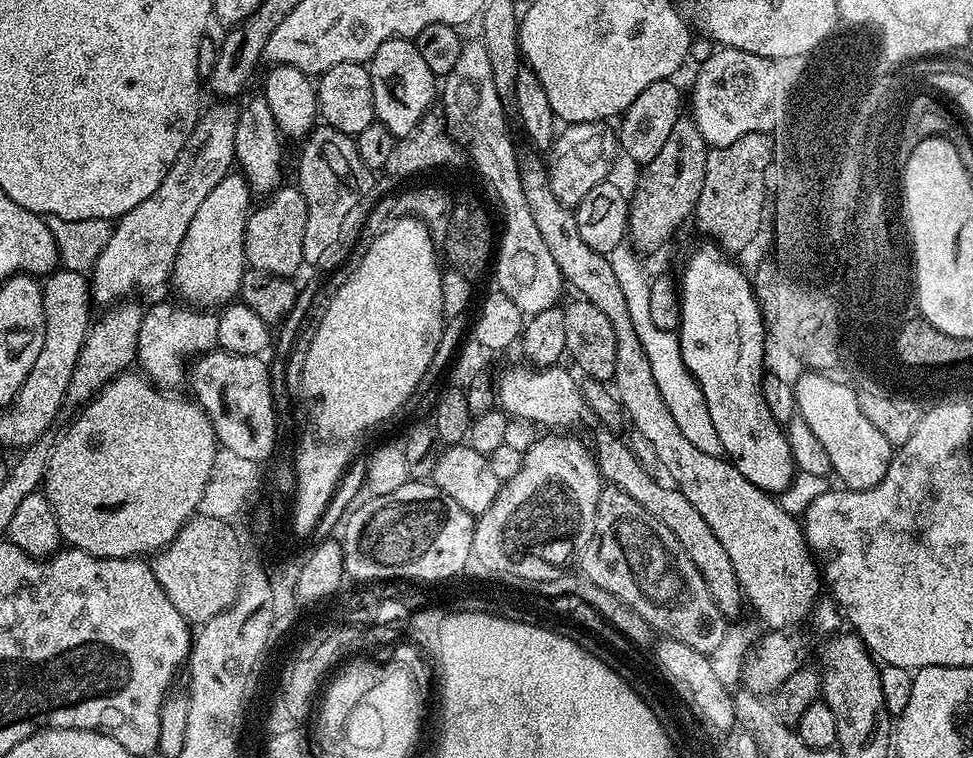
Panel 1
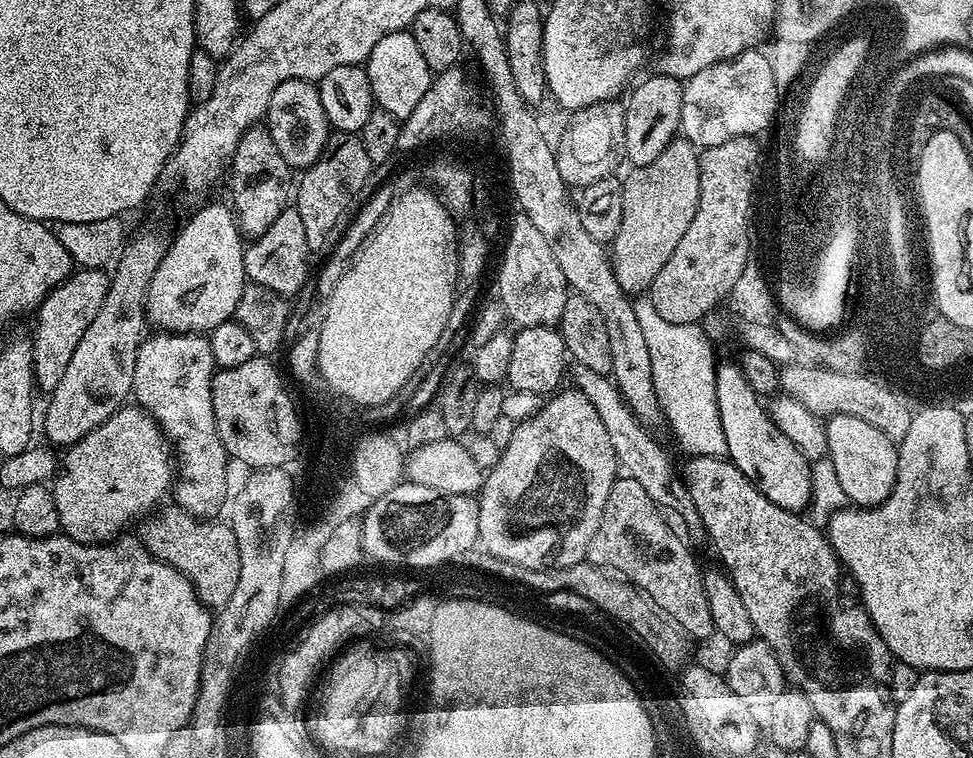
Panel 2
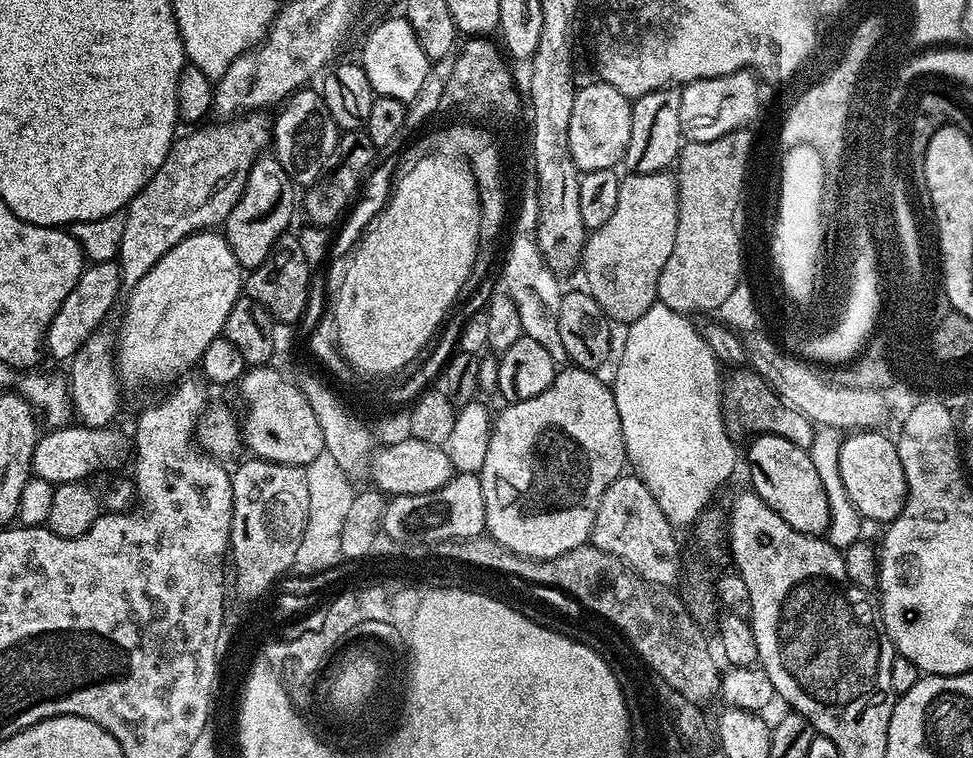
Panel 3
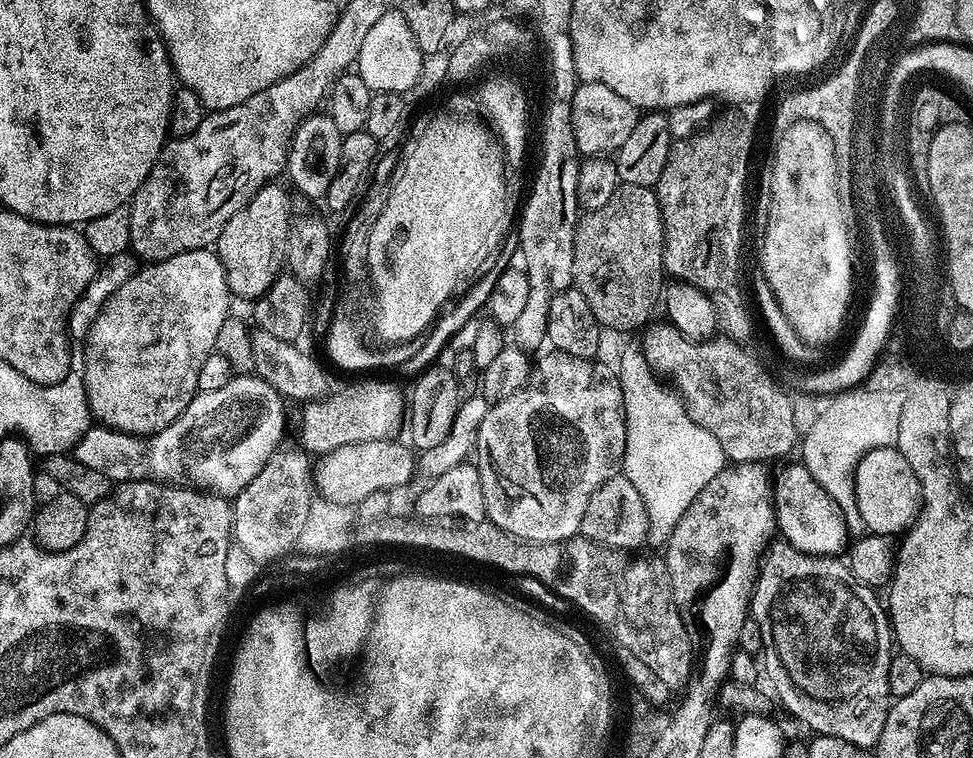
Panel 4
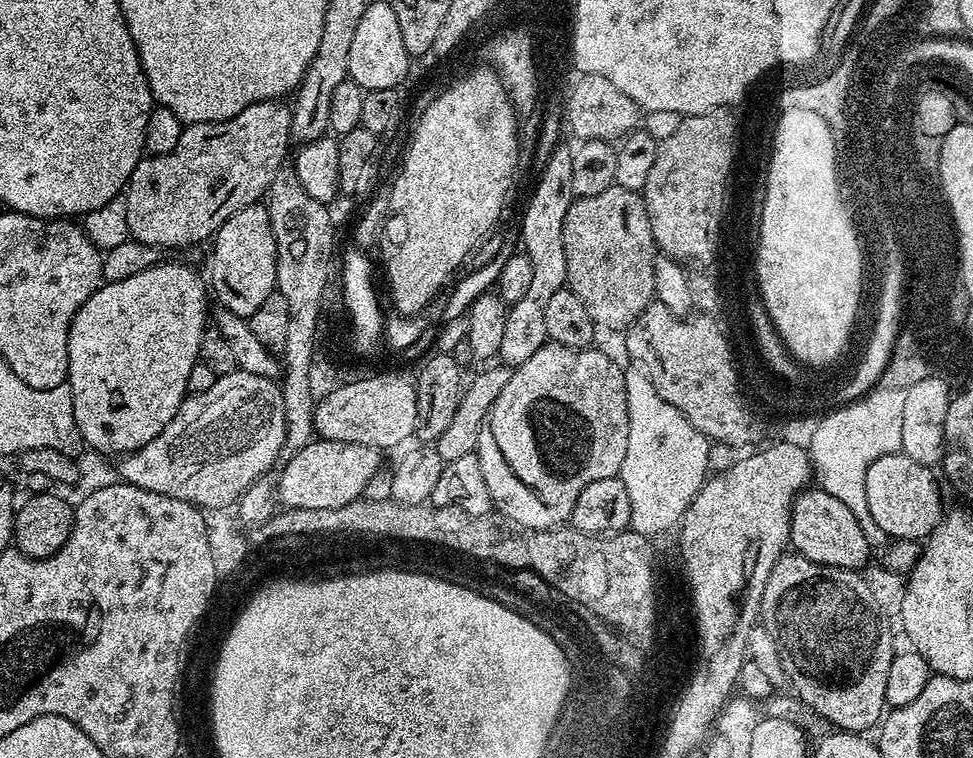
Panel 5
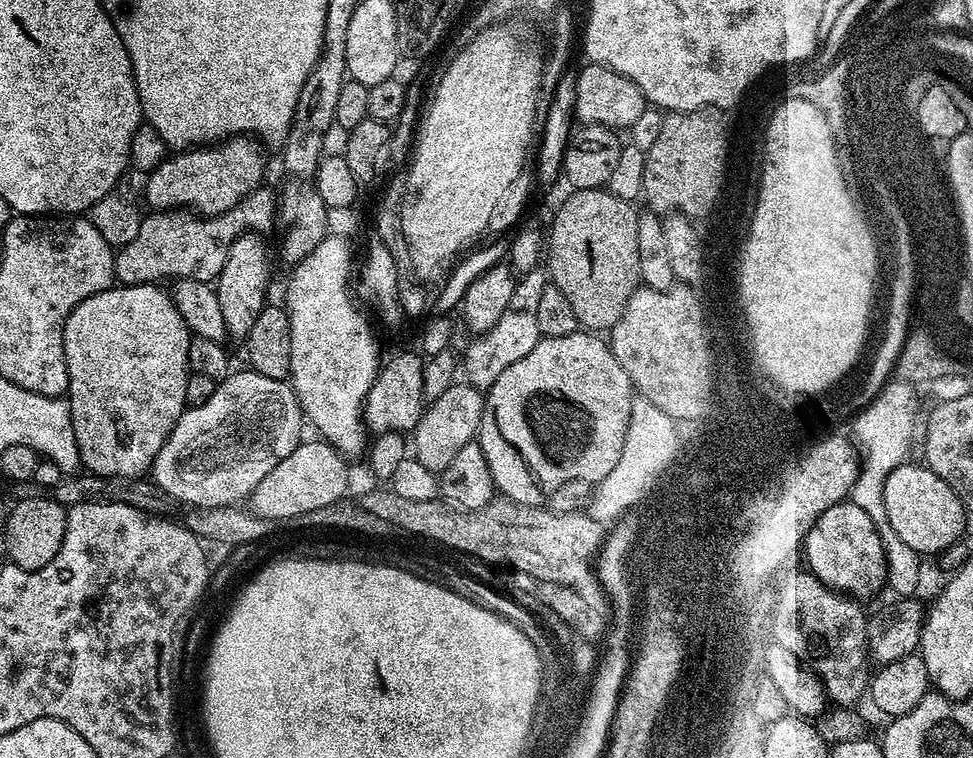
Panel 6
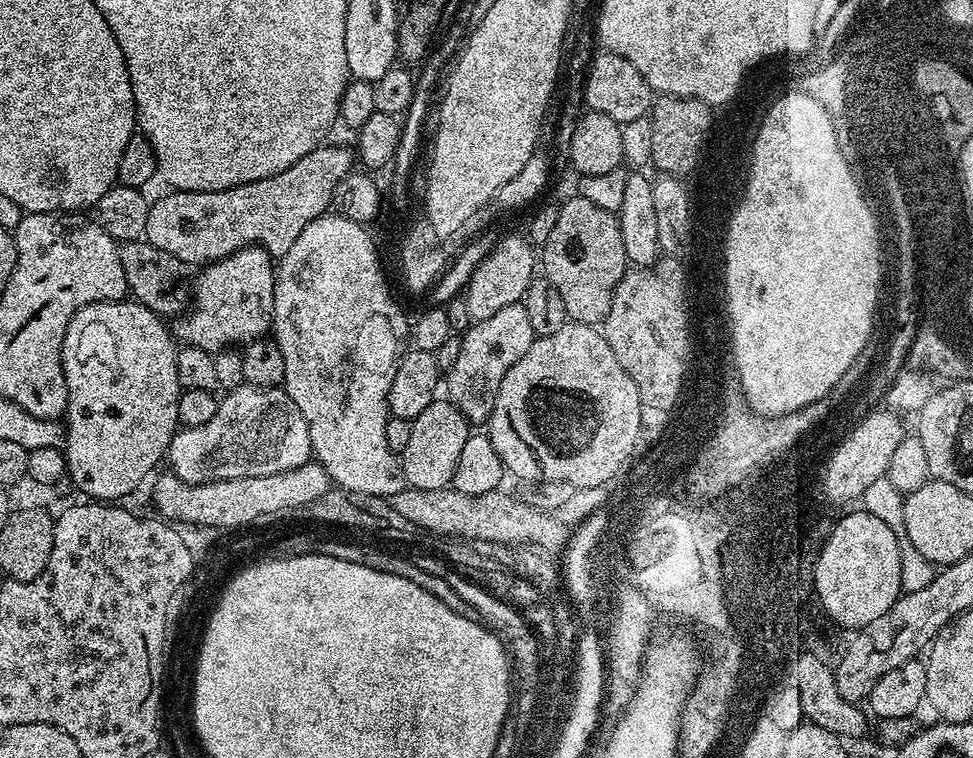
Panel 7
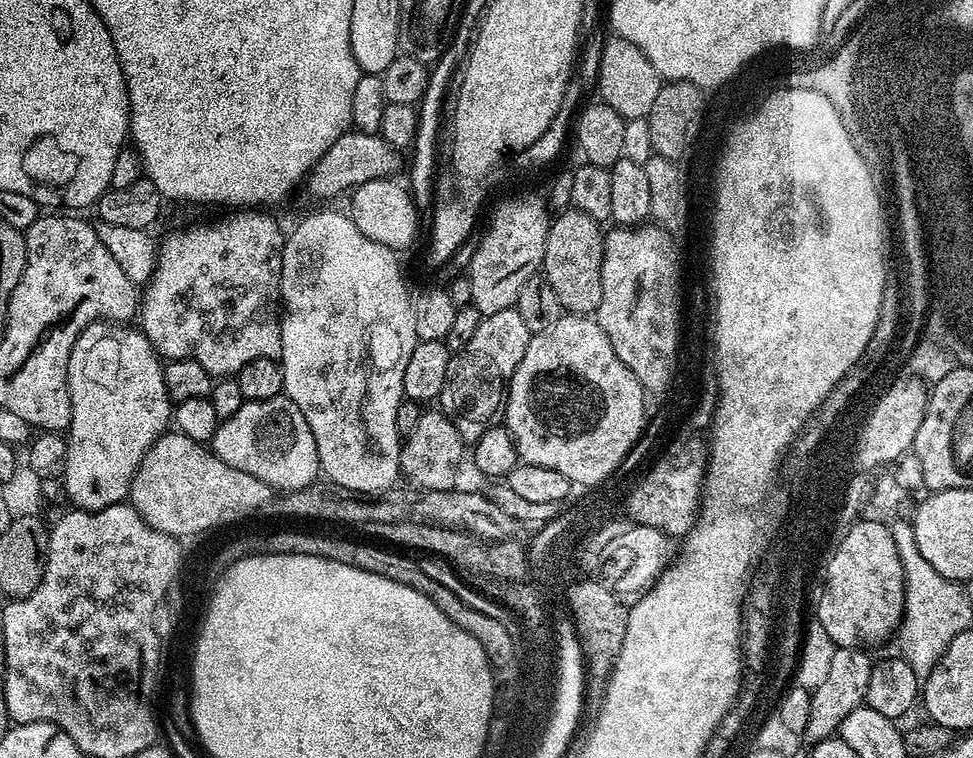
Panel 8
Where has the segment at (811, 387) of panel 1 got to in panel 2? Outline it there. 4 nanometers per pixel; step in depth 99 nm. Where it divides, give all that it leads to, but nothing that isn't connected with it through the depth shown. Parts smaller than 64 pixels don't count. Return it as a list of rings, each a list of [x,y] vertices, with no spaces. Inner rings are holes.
[[[833,415],[826,424],[828,430],[827,459],[832,461],[838,482],[846,490],[849,501],[861,508],[875,508],[894,490],[898,474],[897,441],[886,438],[882,430],[874,430],[862,418]]]

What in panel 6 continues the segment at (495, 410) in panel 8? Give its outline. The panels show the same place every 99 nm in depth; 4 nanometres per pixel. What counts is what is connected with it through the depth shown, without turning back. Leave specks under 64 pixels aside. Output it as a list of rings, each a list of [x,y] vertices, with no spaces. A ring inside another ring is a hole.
[[[535,270],[521,275],[516,282],[516,293],[510,298],[510,306],[502,318],[498,318],[498,326],[486,332],[479,333],[472,344],[462,354],[462,372],[466,375],[467,383],[473,387],[487,390],[513,362],[518,358],[526,358],[530,350],[542,338],[538,330],[538,298],[542,298],[542,290],[550,282],[547,271]]]

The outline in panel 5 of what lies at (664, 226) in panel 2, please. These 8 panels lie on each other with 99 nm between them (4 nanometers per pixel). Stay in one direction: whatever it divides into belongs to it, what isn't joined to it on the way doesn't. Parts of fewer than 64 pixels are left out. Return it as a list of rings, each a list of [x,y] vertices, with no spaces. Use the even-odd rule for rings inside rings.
[[[613,184],[602,190],[602,194],[573,199],[570,210],[566,210],[566,222],[562,222],[562,246],[566,250],[566,287],[578,294],[582,306],[586,306],[590,318],[597,325],[627,330],[653,303],[656,295],[654,266],[658,249],[640,192],[631,192]]]

